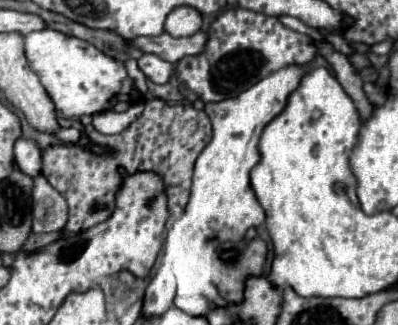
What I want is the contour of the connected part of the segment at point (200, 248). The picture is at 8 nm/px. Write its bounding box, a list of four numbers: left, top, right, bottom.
[152,66,304,304]

